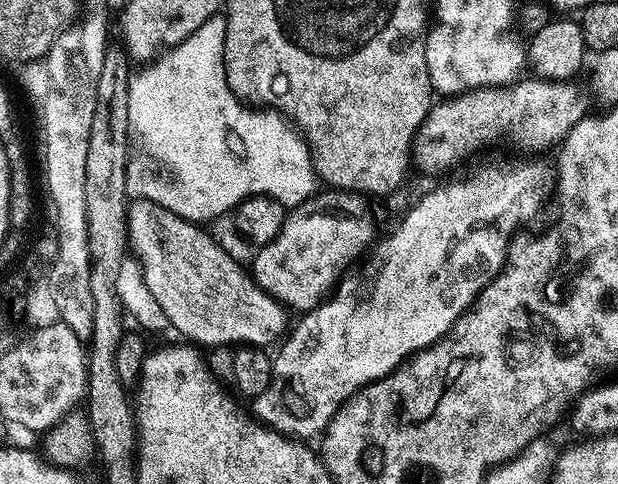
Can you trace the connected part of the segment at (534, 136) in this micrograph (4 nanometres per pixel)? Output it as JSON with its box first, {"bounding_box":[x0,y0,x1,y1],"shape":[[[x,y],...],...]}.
{"bounding_box":[412,76,591,174],"shape":[[[537,76],[525,77],[513,86],[471,90],[439,102],[442,102],[439,106],[431,105],[430,115],[414,137],[412,151],[416,166],[430,174],[452,165],[460,156],[492,141],[497,134],[510,134],[513,130],[526,130],[526,142],[530,146],[561,143],[566,133],[591,113],[590,94],[578,80],[552,82]]]}

